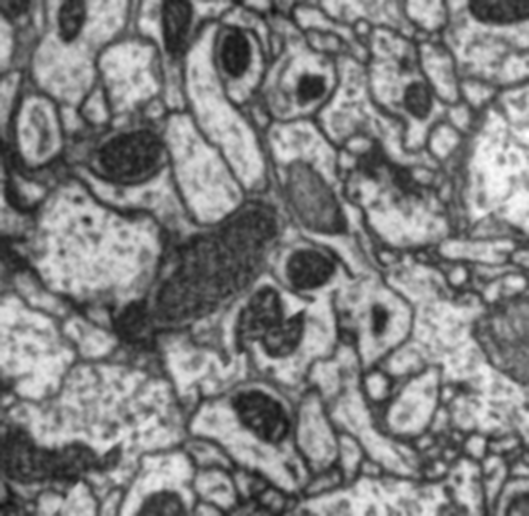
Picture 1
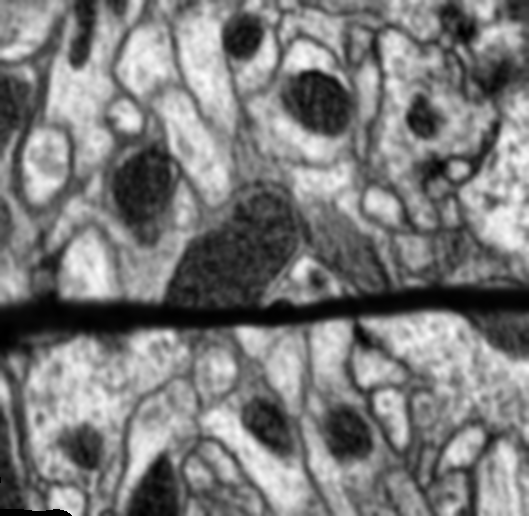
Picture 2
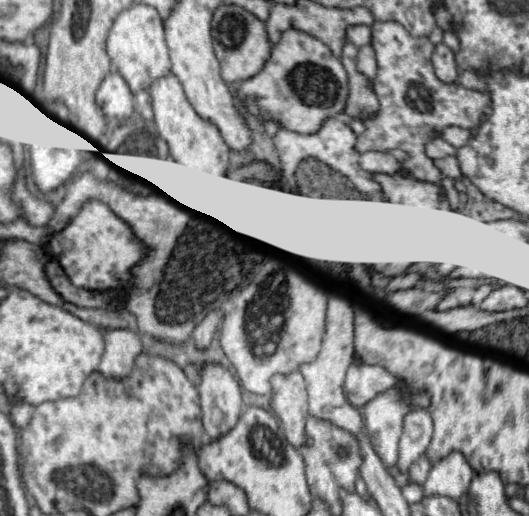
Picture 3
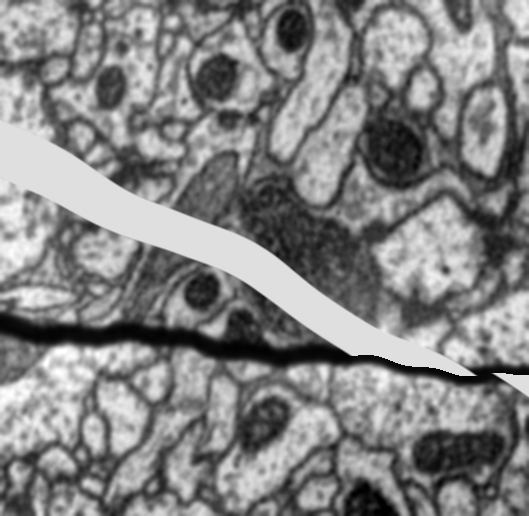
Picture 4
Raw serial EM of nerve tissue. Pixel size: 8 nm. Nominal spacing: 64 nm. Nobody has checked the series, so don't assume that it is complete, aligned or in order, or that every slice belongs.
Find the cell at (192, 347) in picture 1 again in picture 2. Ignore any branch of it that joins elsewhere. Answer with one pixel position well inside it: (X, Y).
(217, 373)

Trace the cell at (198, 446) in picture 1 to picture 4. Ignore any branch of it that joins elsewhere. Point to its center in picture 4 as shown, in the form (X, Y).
(319, 464)

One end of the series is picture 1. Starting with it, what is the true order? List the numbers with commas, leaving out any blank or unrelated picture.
1, 4, 3, 2

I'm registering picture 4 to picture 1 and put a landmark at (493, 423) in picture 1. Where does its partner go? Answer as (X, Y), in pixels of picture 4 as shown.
(38, 430)

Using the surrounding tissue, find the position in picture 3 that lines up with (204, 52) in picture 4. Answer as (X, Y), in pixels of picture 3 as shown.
(328, 60)

